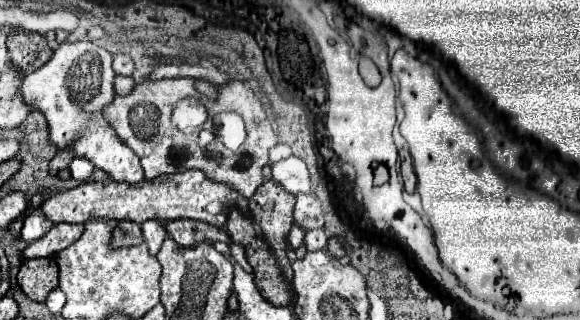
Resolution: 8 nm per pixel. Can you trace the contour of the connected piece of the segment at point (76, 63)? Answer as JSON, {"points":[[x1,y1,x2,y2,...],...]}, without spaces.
{"points":[[92,40,62,42,40,70,24,76,20,90,26,104,44,114,50,144,56,150,70,150,74,158,86,158,112,180,134,184,144,180,140,158,118,138,104,118,104,108,110,106,116,96,114,78,116,72,112,70,112,54,108,50]]}

